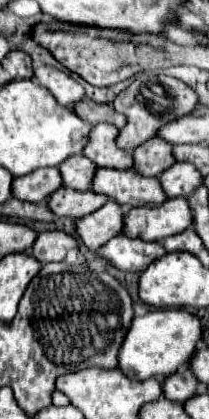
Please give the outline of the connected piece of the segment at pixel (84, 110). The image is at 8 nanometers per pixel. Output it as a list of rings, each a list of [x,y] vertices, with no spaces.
[[[82,100],[74,104],[74,112],[78,118],[82,118],[86,124],[98,124],[98,122],[110,122],[114,126],[124,126],[124,116],[112,110],[110,104],[96,104],[92,100]]]

